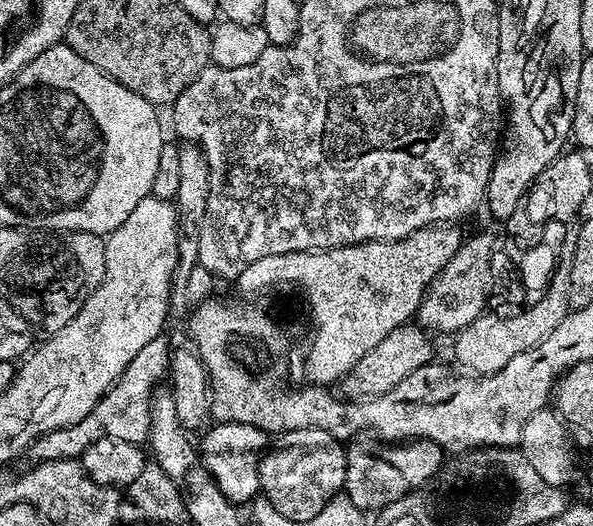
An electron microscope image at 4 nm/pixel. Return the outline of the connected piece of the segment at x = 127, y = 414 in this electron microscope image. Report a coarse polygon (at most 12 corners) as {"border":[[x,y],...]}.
{"border":[[164,336],[140,348],[73,426],[29,446],[34,462],[79,459],[99,439],[149,439],[169,372]]}

